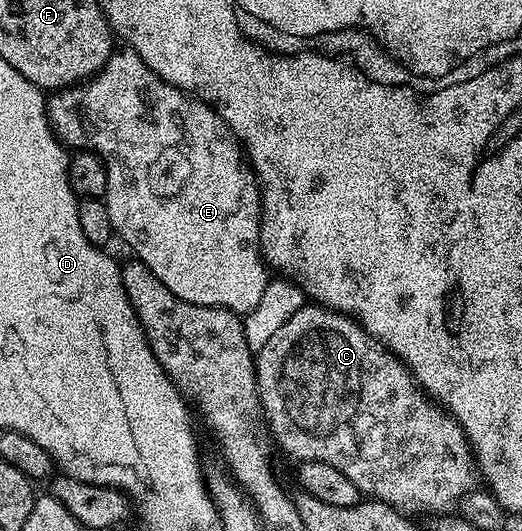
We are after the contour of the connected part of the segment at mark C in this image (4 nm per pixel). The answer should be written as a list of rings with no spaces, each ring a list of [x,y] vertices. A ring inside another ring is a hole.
[[[306,302],[256,353],[255,363],[257,366],[257,394],[261,401],[261,412],[269,419],[269,428],[277,439],[277,444],[285,452],[297,456],[298,461],[314,460],[315,462],[327,462],[327,466],[335,466],[335,470],[347,474],[351,482],[366,497],[381,500],[384,504],[392,504],[394,508],[403,510],[411,506],[428,514],[449,514],[460,505],[461,499],[467,493],[474,491],[473,476],[475,480],[475,457],[469,440],[465,437],[464,430],[459,422],[449,412],[446,412],[432,396],[421,389],[416,378],[409,372],[409,367],[398,358],[389,348],[384,348],[380,342],[367,330],[362,328],[352,316],[346,316],[344,312],[337,312],[333,308],[327,308],[324,304]]]

